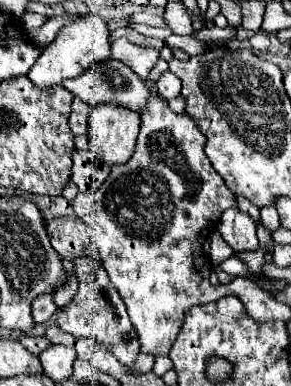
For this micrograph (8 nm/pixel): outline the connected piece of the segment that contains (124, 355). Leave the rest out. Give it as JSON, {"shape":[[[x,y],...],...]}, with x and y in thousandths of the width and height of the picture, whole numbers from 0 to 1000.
{"shape":[[[258,666],[244,681],[258,692],[271,749],[244,775],[244,785],[203,806],[196,821],[203,847],[258,873],[326,873],[333,883],[368,894],[368,904],[381,904],[381,915],[395,915],[395,925],[416,940],[450,951],[485,904],[485,889],[457,837],[443,832],[443,816],[430,806],[409,759],[395,759],[395,744],[381,738],[381,728],[368,728],[368,707],[354,707],[347,676],[313,666]]]}

